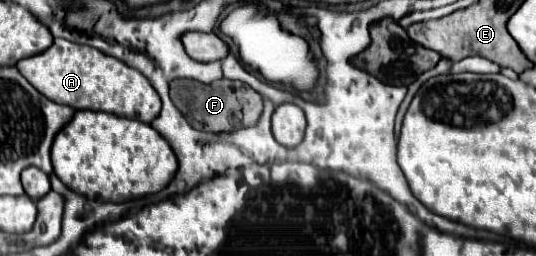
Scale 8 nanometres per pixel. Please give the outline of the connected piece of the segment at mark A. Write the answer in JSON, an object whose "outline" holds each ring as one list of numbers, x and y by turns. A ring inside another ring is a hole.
{"outline":[[55,38,49,50,19,60,17,68,43,96,55,100,57,104,67,104,75,110,107,112,123,118,137,118,145,124,151,124,161,112,159,94,149,84,149,80,141,76,139,70,91,46]]}

